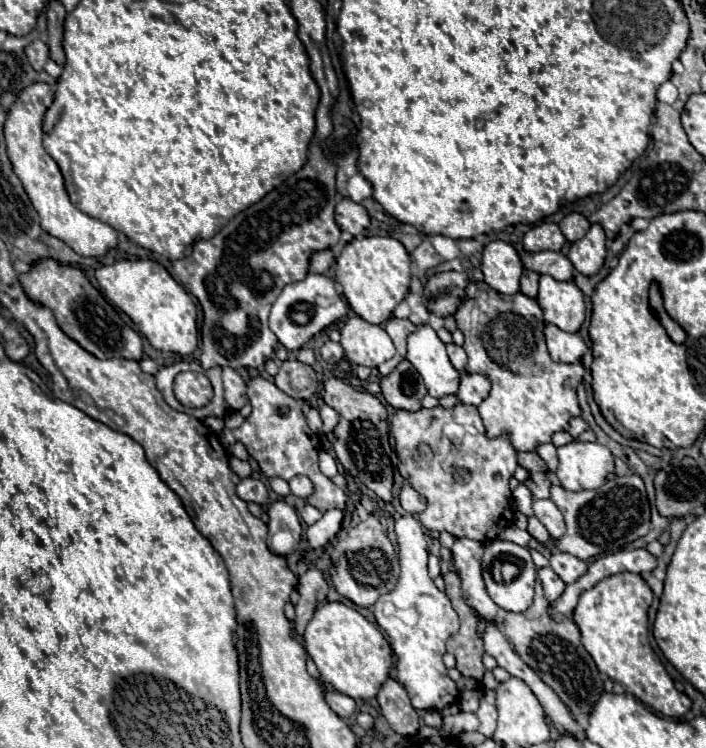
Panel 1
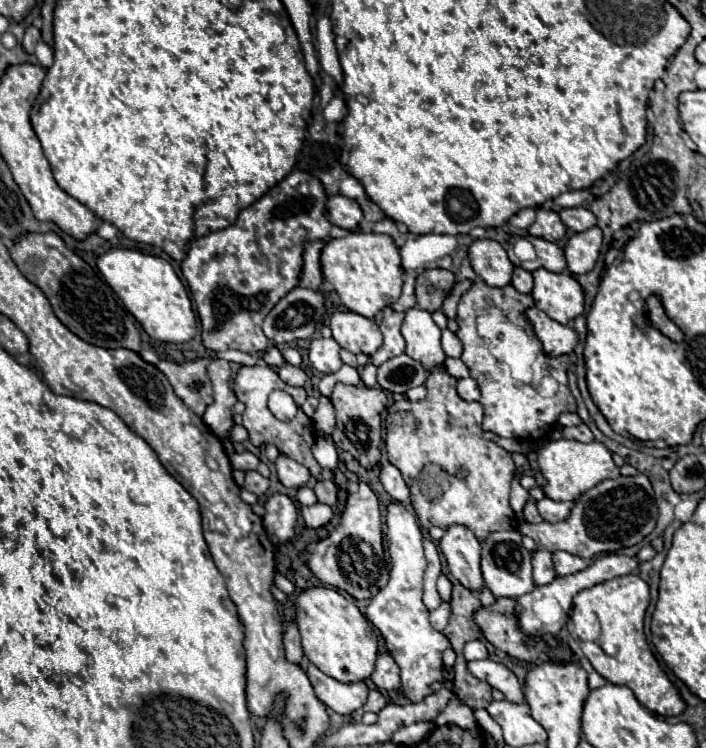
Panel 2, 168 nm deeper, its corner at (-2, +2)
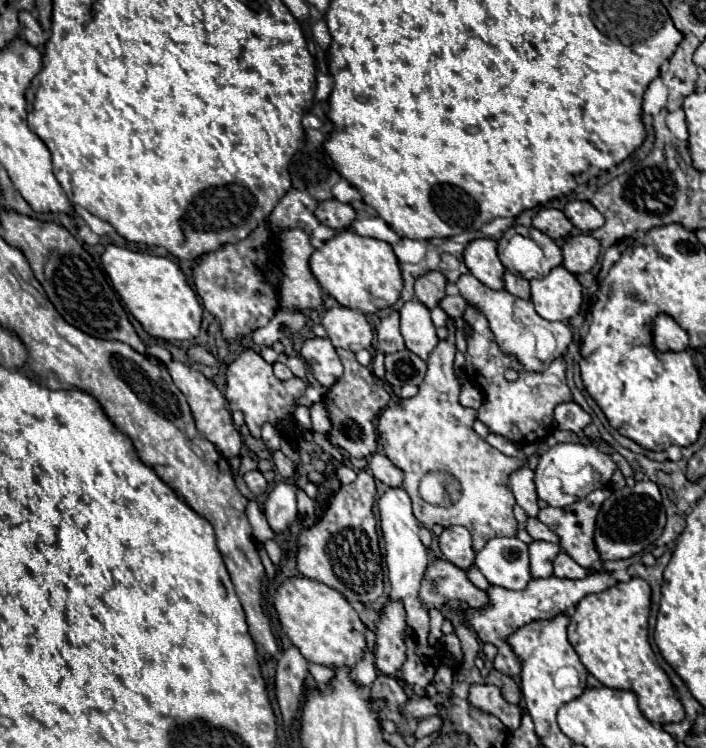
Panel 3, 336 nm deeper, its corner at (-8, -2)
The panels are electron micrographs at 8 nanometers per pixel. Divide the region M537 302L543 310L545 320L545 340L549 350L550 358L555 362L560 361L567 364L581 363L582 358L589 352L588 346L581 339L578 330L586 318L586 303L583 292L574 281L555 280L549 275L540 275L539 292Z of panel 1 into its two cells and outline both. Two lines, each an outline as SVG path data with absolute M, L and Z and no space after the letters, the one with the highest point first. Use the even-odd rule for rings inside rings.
M540 275L536 299L543 310L545 323L555 325L563 332L578 333L583 322L587 321L586 300L574 281Z
M546 323L545 340L550 358L567 364L581 363L589 352L579 333L563 332L553 324Z

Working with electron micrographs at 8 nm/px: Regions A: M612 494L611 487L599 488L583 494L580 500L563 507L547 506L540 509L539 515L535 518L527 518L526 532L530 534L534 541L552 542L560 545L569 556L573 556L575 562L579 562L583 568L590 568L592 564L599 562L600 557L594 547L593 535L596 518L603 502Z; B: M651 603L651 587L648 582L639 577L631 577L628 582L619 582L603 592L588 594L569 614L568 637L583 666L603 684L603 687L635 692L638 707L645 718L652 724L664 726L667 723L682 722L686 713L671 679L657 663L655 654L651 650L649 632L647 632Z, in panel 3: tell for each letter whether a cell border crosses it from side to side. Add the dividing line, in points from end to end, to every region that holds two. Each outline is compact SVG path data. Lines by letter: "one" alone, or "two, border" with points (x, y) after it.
A: two, border (536, 518), (558, 537), (560, 544)
B: one

